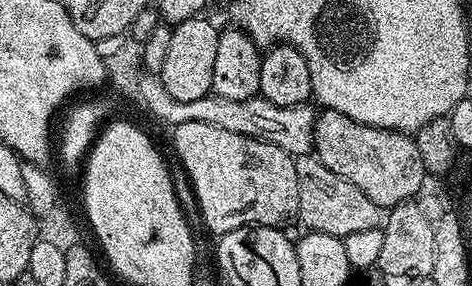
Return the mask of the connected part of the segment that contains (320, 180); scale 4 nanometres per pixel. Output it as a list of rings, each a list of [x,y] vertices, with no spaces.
[[[309,154],[295,157],[298,174],[298,220],[310,232],[334,234],[344,237],[355,234],[357,230],[374,230],[381,227],[382,209],[370,202],[354,182],[346,182],[342,174],[334,174],[334,170],[326,170],[315,155]]]

